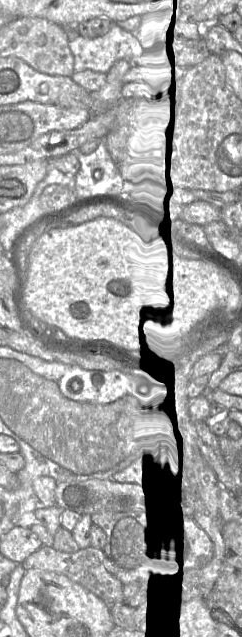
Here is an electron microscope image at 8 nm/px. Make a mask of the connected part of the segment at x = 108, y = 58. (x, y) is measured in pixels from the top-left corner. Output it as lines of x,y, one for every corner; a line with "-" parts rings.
112,24
109,31
94,39
74,34
69,41
74,57
74,72
91,70
107,74
119,60
127,60
132,65
143,53
137,39
131,32

